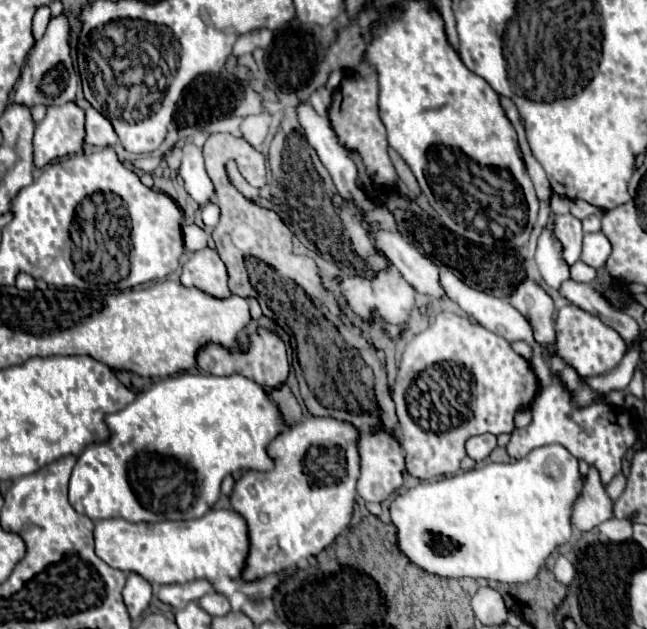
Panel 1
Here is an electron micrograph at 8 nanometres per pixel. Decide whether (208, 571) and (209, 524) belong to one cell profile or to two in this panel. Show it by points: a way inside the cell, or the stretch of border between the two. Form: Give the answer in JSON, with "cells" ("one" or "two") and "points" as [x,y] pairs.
{"cells":"one","points":[[210,548]]}

